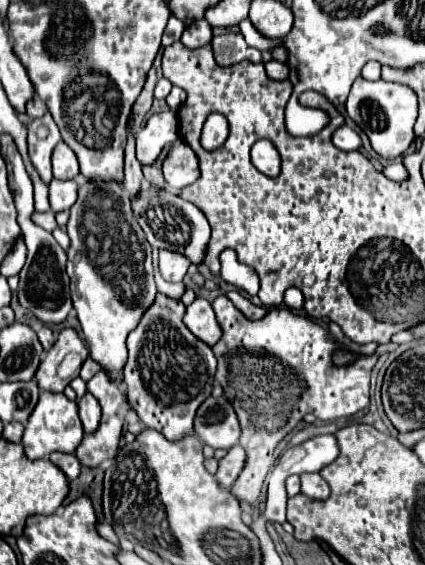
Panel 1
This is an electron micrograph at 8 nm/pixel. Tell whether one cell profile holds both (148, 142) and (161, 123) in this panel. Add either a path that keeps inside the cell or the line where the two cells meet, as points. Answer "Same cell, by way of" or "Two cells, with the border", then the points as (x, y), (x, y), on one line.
Same cell, by way of (161, 137)

